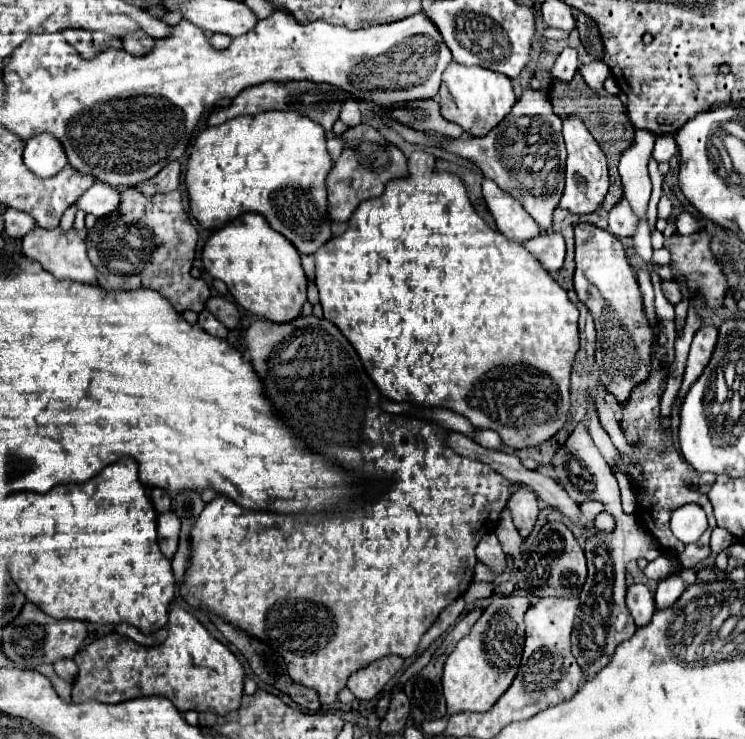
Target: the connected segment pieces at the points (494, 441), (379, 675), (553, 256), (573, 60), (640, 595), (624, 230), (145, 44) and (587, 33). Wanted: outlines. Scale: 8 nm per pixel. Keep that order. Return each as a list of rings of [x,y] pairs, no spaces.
[[[477,429],[475,441],[483,447],[489,447],[489,449],[501,449],[503,447],[503,441],[499,439],[499,435],[495,431],[489,431],[489,429]]]
[[[387,655],[383,659],[377,659],[375,663],[369,663],[369,667],[355,671],[347,681],[347,689],[357,699],[373,699],[387,687],[389,681],[395,679],[397,673],[403,671],[403,665],[405,659],[397,655]]]
[[[559,233],[539,235],[535,239],[525,241],[523,247],[539,259],[539,263],[549,275],[557,277],[559,269],[563,267],[563,259],[565,259],[565,241]]]
[[[565,47],[551,69],[551,77],[557,81],[571,81],[577,69],[579,69],[577,51],[573,47]]]
[[[643,583],[629,585],[629,589],[627,589],[627,607],[629,607],[637,627],[647,625],[651,621],[655,609],[657,609],[651,591]]]
[[[621,199],[621,203],[609,211],[609,231],[617,237],[631,237],[635,223],[637,217],[633,215],[627,199]]]
[[[133,31],[121,37],[123,49],[129,51],[131,55],[143,55],[153,47],[153,39],[145,31]]]
[[[575,13],[575,17],[577,17],[577,29],[579,29],[579,35],[581,35],[581,43],[585,45],[585,49],[595,59],[603,59],[603,43],[601,43],[597,23],[591,17],[587,17],[585,13]]]

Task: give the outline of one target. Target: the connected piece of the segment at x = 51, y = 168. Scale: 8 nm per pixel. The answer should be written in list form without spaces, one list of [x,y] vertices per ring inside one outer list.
[[[37,135],[31,137],[25,145],[23,151],[23,161],[27,165],[27,169],[35,175],[35,177],[55,177],[65,165],[67,165],[67,157],[63,147],[59,145],[59,141],[53,135]]]

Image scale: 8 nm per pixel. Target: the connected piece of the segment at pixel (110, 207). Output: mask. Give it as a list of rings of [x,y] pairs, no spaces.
[[[95,181],[93,187],[89,187],[77,201],[75,207],[85,211],[85,213],[93,213],[95,217],[99,215],[109,215],[113,211],[117,211],[119,205],[119,189],[105,185],[101,181]]]

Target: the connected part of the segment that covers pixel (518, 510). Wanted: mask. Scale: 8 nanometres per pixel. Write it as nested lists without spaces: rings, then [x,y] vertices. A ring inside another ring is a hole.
[[[521,487],[519,491],[515,491],[511,495],[507,507],[511,511],[511,517],[513,517],[517,531],[521,535],[531,535],[531,531],[535,529],[537,519],[539,519],[539,499],[537,499],[537,495],[531,489]]]

